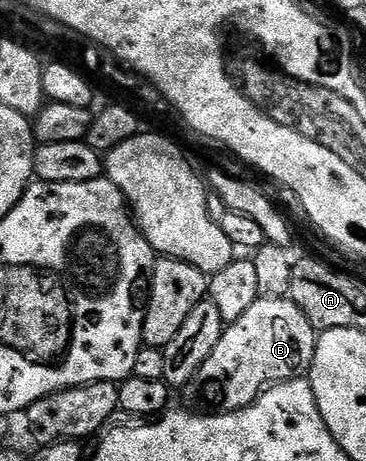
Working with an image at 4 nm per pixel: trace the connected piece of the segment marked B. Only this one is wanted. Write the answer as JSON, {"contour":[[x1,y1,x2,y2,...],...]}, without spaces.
{"contour":[[258,298,255,304,251,304,251,308,247,308,247,312,243,312,243,316,239,316,239,320,226,325,219,344,215,344,215,352,207,356,203,368,199,368,197,375,184,387,183,394,189,397,188,405,209,412,241,410,244,406,251,405,256,402,262,390,278,382,289,382,292,378,302,377,308,371,313,364,318,337,319,331,311,324,311,320,307,320,307,316,303,316,292,298]]}

